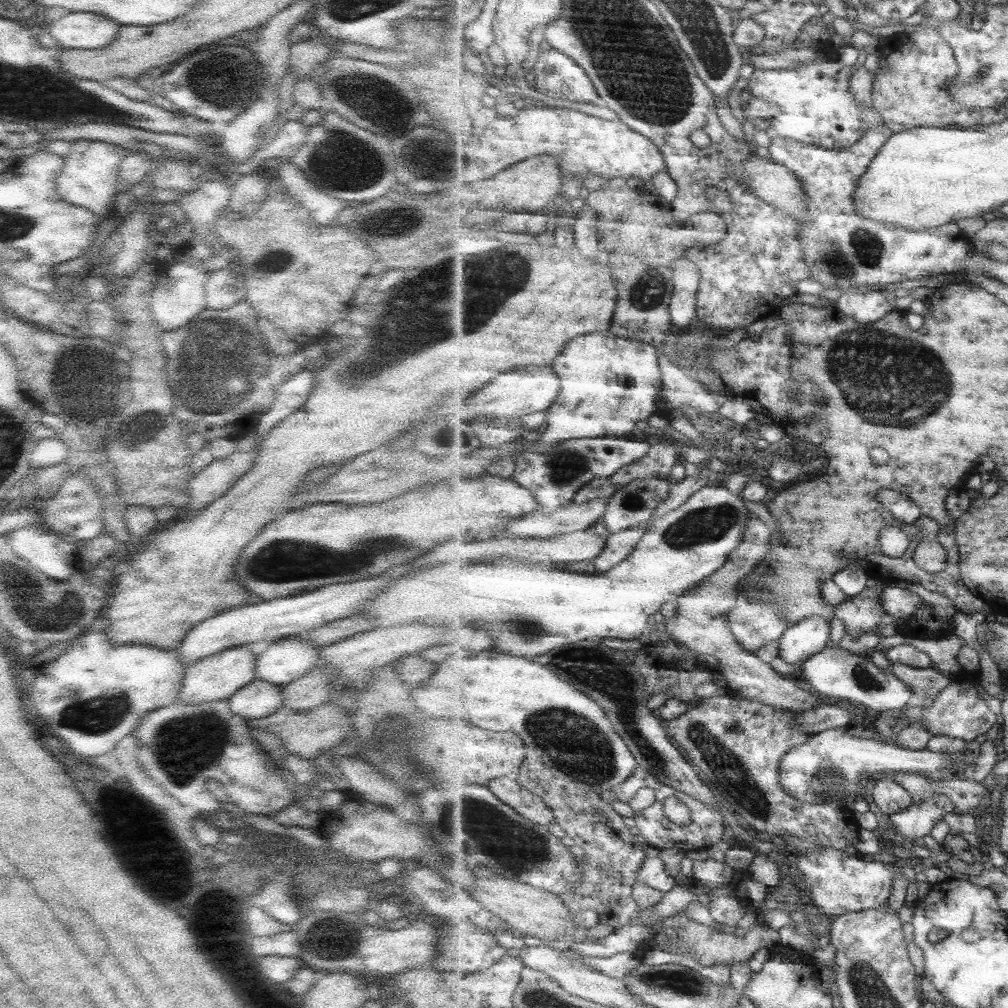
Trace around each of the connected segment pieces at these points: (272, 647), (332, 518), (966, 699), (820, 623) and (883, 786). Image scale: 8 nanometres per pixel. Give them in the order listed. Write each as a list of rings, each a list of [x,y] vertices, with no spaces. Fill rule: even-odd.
[[[287,637],[266,644],[266,649],[256,656],[256,676],[254,678],[283,686],[307,674],[313,667],[318,666],[320,664],[318,659],[320,649],[307,639],[296,639],[295,637]]]
[[[485,475],[467,480],[453,482],[437,482],[433,486],[423,486],[415,492],[401,494],[381,503],[367,505],[347,505],[344,503],[311,504],[307,508],[291,509],[284,516],[273,520],[252,538],[235,561],[234,576],[239,584],[264,601],[294,597],[301,592],[311,592],[315,588],[337,584],[337,582],[353,582],[371,578],[389,570],[391,566],[407,564],[441,542],[449,540],[486,541],[505,527],[511,520],[527,517],[541,509],[535,496],[527,488],[517,484],[511,478]]]
[[[962,669],[958,673],[953,674],[952,683],[946,686],[937,696],[934,698],[932,705],[922,711],[914,712],[911,709],[905,707],[901,714],[902,719],[899,719],[895,729],[901,729],[905,725],[917,725],[926,728],[931,734],[935,736],[950,736],[951,738],[962,738],[971,742],[975,740],[977,736],[981,734],[987,734],[995,722],[997,722],[997,716],[991,712],[987,702],[983,698],[979,698],[979,694],[975,691],[975,686],[979,687],[979,671],[975,670],[972,673],[976,676],[973,677],[961,677],[959,673],[963,672]]]
[[[821,615],[790,626],[779,640],[779,657],[789,664],[804,663],[831,641],[831,626]]]
[[[883,774],[872,790],[874,803],[883,815],[891,816],[906,811],[914,804],[911,802],[912,794],[890,774]]]

